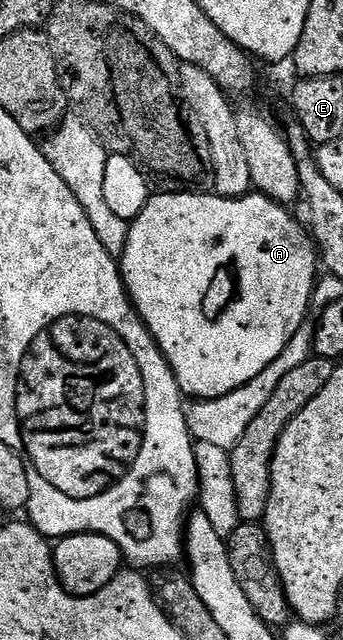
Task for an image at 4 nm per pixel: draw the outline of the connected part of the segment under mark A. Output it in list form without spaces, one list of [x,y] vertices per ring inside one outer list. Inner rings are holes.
[[[209,193],[209,195],[153,194],[140,216],[131,224],[128,244],[122,258],[123,266],[126,268],[122,275],[124,285],[128,288],[129,296],[136,310],[140,312],[148,331],[155,339],[157,347],[163,353],[173,377],[176,378],[181,396],[192,401],[217,399],[254,381],[254,377],[258,377],[258,373],[262,373],[262,369],[270,365],[270,361],[274,361],[274,357],[278,357],[282,349],[286,349],[290,337],[294,337],[297,329],[309,318],[312,289],[316,286],[318,278],[317,246],[311,234],[306,230],[305,224],[303,222],[300,224],[288,211],[291,210],[287,206],[276,203],[259,193],[241,195],[239,199],[224,199],[215,193]]]

